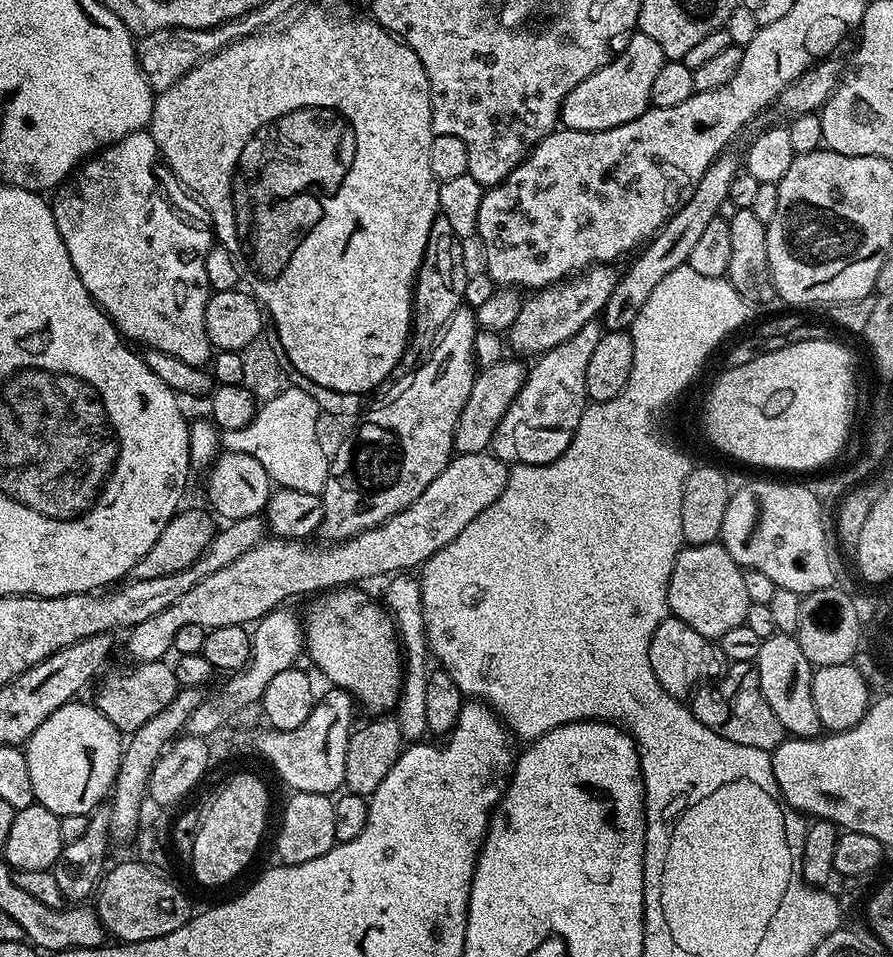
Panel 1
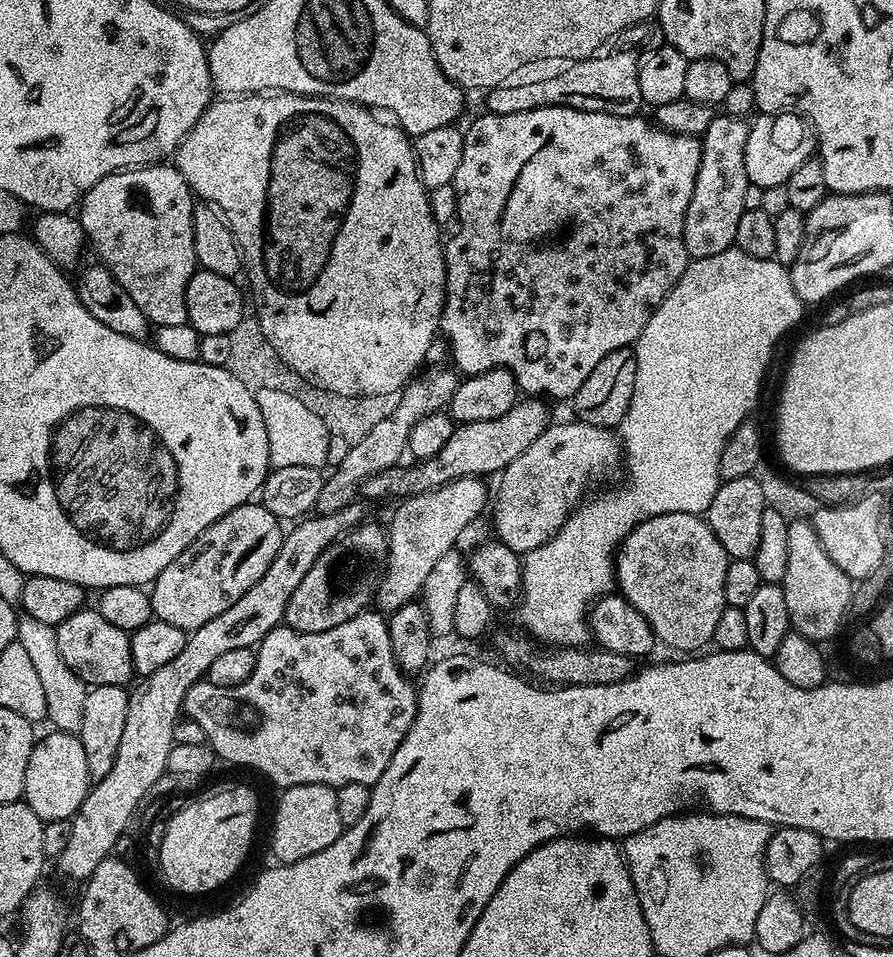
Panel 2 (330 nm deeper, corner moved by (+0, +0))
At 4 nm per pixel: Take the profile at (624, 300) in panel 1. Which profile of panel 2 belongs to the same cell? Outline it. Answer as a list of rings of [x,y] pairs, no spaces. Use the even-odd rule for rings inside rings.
[[[520,398],[516,405],[502,418],[490,418],[486,422],[470,422],[469,424],[457,423],[452,429],[446,446],[436,456],[428,460],[412,462],[409,468],[395,466],[372,474],[359,483],[358,492],[364,495],[365,501],[384,500],[387,496],[407,498],[432,492],[449,484],[451,480],[461,480],[464,476],[488,478],[491,472],[503,473],[504,469],[546,430],[550,423],[548,408],[543,399]],[[368,499],[368,500],[367,500]]]

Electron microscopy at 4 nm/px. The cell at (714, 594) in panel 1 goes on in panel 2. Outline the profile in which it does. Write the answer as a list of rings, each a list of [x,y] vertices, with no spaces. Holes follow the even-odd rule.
[[[661,510],[657,516],[643,522],[630,533],[619,546],[614,557],[614,580],[618,585],[619,595],[625,596],[650,622],[657,641],[668,648],[677,648],[680,654],[696,654],[703,644],[712,644],[714,626],[718,626],[718,618],[722,618],[724,603],[724,587],[726,586],[726,566],[729,562],[726,550],[718,538],[714,538],[714,530],[710,530],[707,519],[700,514],[670,514]]]

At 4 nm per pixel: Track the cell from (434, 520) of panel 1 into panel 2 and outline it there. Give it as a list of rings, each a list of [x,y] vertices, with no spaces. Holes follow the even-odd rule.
[[[572,418],[569,419],[569,424],[556,424],[556,422],[549,423],[546,430],[542,430],[542,434],[538,434],[538,438],[534,438],[534,442],[530,442],[530,446],[526,446],[526,450],[522,450],[522,454],[518,454],[518,458],[514,458],[514,462],[510,462],[510,466],[504,469],[502,475],[499,477],[500,489],[494,492],[494,504],[496,500],[496,532],[494,532],[495,539],[499,540],[501,544],[510,546],[510,550],[518,553],[526,553],[534,550],[538,546],[542,546],[548,541],[550,537],[560,530],[560,527],[568,521],[568,517],[576,511],[578,505],[585,499],[586,493],[584,491],[588,488],[588,483],[591,480],[604,480],[607,476],[612,475],[616,467],[621,467],[622,464],[622,440],[613,429],[599,428],[598,426],[590,426],[583,424],[581,420]]]

